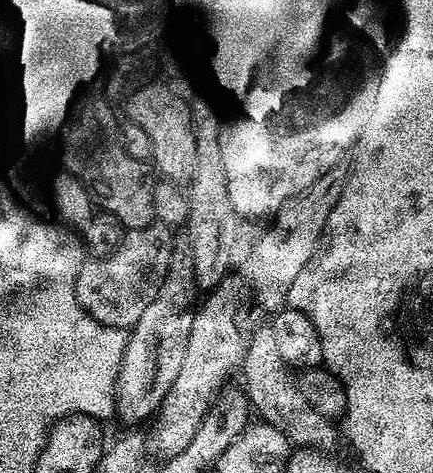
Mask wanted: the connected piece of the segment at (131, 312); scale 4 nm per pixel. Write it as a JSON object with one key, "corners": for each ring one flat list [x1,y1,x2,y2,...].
{"corners":[[155,224,139,230,126,230,122,243,106,258,90,258,83,261,76,276,76,300,100,324,117,330,133,328,140,320,144,308,152,304,152,296,166,278,170,258,176,249,171,227]]}

